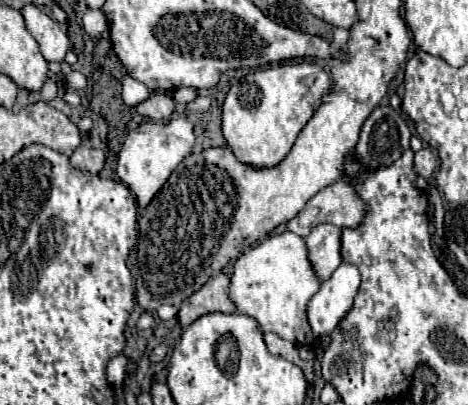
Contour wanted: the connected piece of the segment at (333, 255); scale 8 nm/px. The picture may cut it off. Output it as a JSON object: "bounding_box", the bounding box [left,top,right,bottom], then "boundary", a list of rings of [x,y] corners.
{"bounding_box":[305,224,341,280],"boundary":[[[319,224],[305,238],[311,266],[319,280],[327,280],[341,264],[341,230],[333,224]]]}

